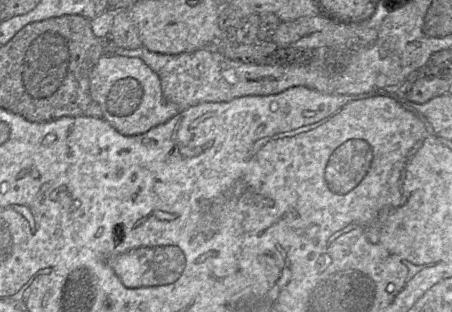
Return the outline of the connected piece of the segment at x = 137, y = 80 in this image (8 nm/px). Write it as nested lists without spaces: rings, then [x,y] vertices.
[[[103,54],[91,70],[89,83],[90,96],[99,105],[102,118],[126,136],[145,133],[181,111],[164,97],[157,74],[136,57]]]

